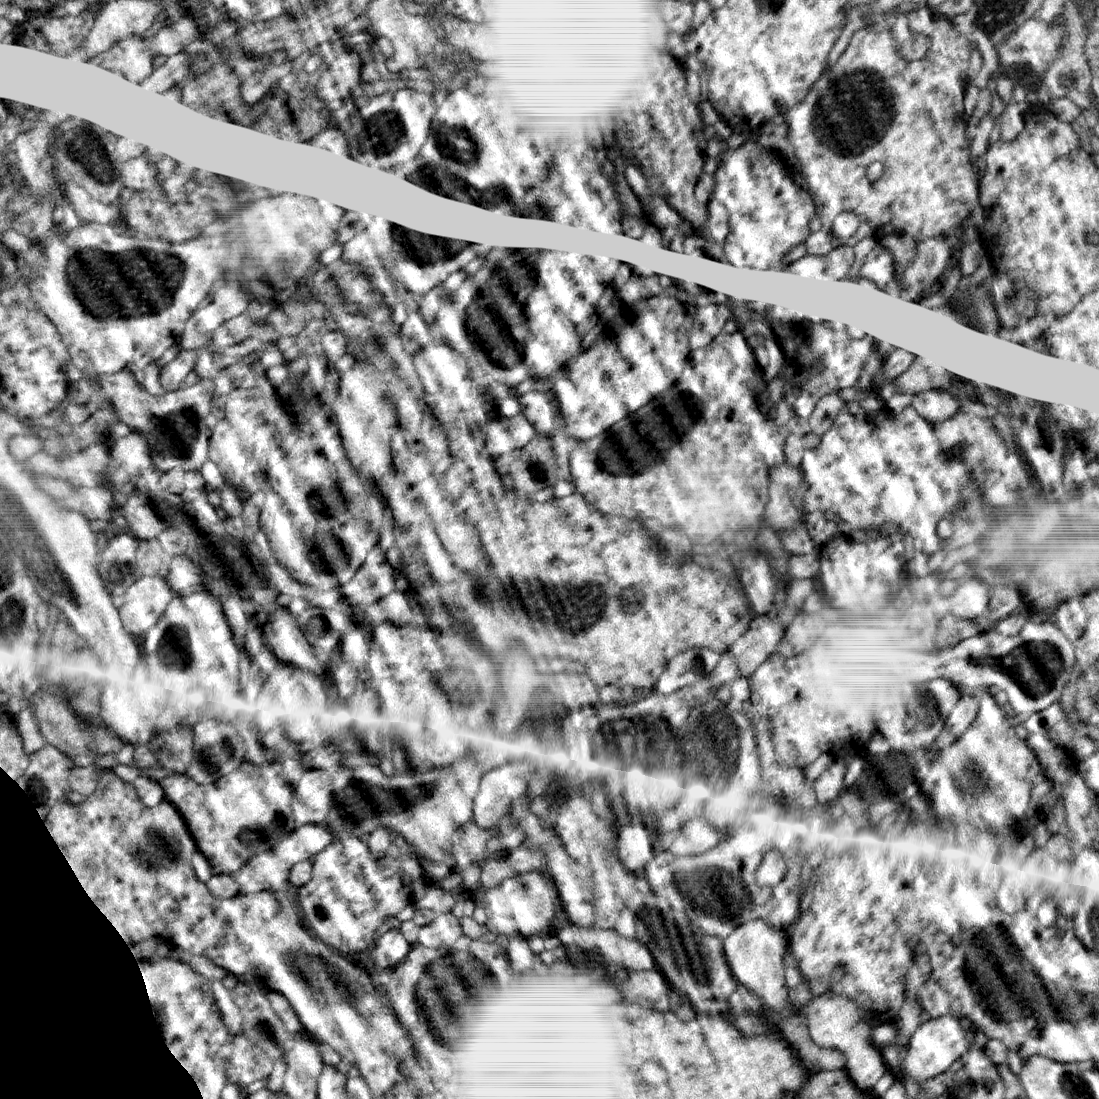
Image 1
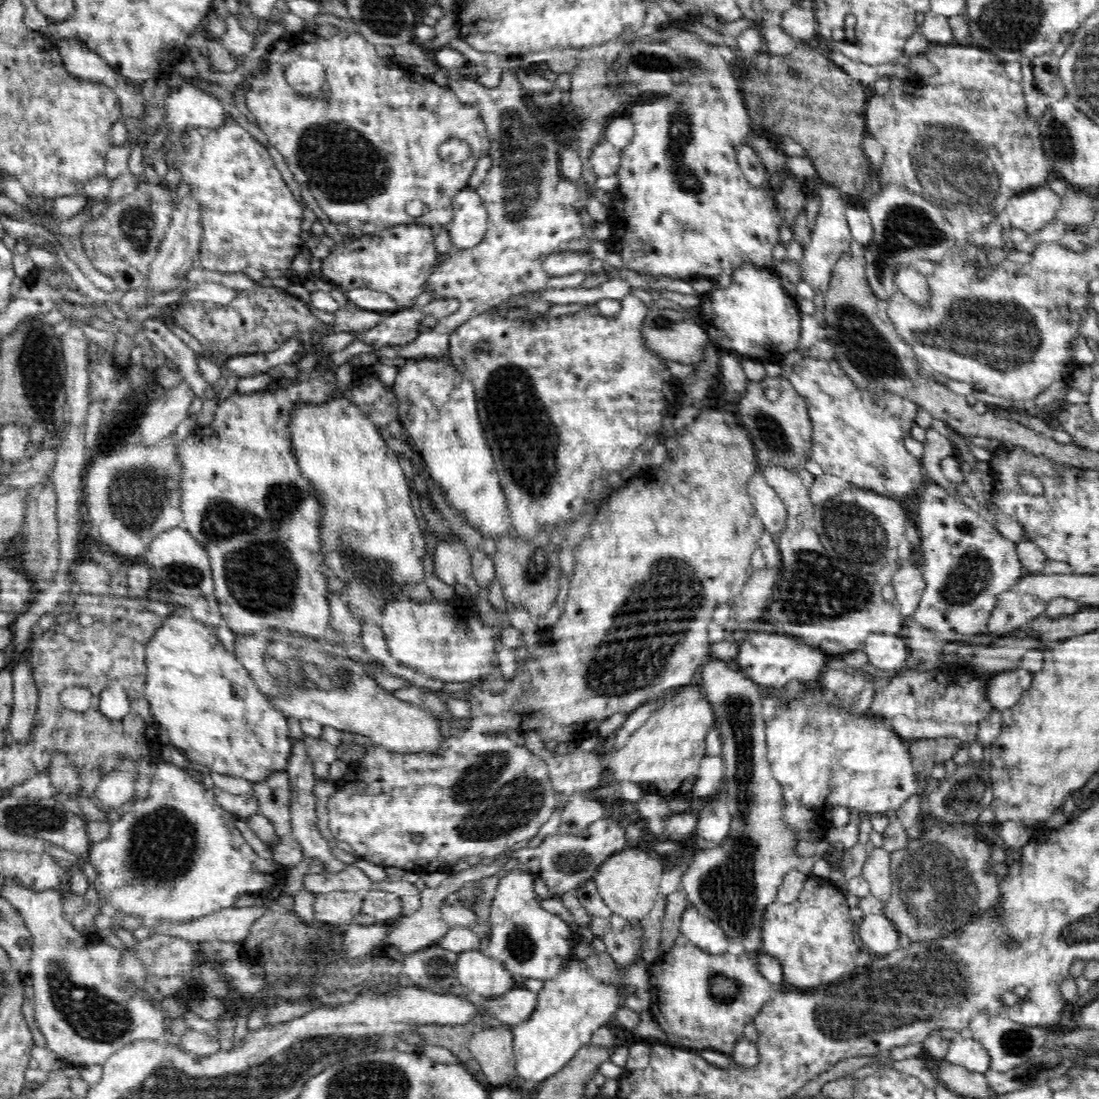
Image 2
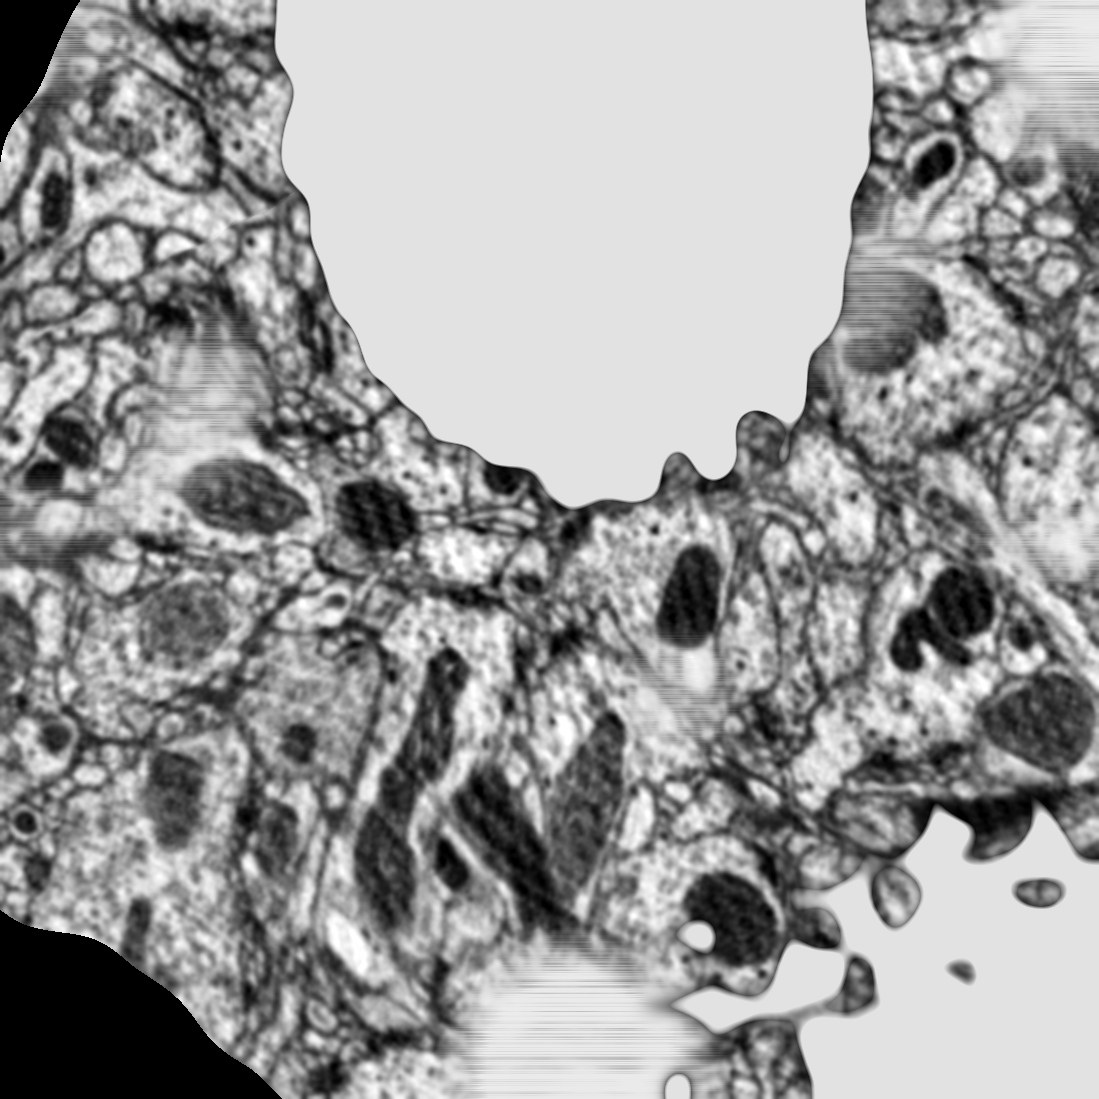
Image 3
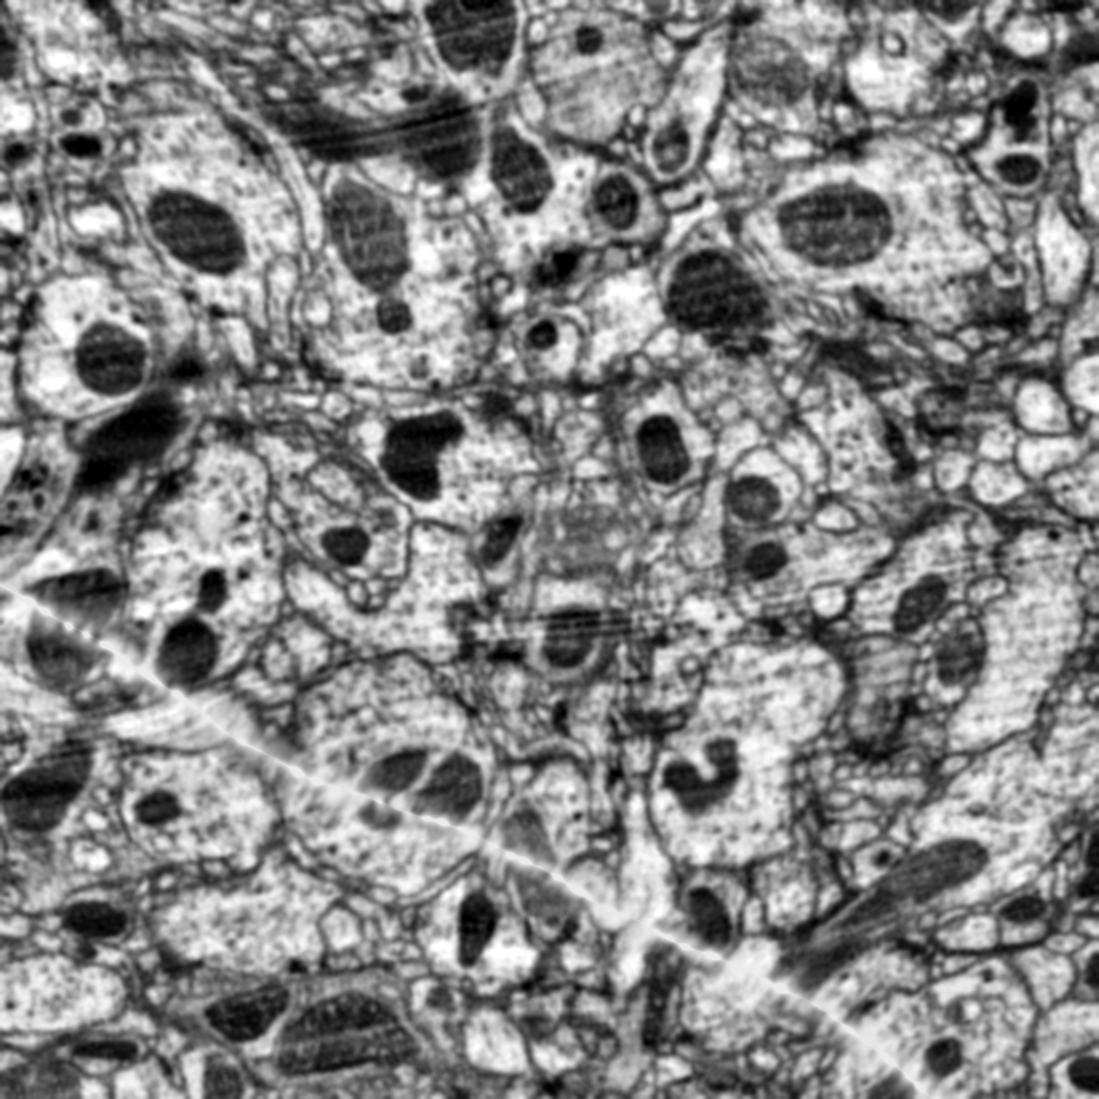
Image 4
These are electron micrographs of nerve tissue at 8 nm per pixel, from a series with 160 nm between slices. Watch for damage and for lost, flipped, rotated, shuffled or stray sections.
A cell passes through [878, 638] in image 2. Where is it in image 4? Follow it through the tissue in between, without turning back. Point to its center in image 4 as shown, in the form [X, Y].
[830, 600]

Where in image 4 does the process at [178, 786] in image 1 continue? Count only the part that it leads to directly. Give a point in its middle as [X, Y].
[731, 1008]

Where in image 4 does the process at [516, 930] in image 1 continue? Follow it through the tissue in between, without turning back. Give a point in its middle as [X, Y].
[718, 793]

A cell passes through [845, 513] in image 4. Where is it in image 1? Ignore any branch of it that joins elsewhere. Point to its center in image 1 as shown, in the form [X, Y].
[693, 838]

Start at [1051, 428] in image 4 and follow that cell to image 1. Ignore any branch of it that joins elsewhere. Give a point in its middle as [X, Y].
[832, 1021]

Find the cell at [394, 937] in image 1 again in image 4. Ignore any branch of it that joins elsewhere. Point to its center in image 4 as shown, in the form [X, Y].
[875, 861]

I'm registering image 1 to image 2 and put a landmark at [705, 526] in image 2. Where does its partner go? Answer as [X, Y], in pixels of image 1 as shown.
[646, 618]

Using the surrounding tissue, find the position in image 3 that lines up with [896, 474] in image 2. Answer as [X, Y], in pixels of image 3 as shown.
[409, 420]

